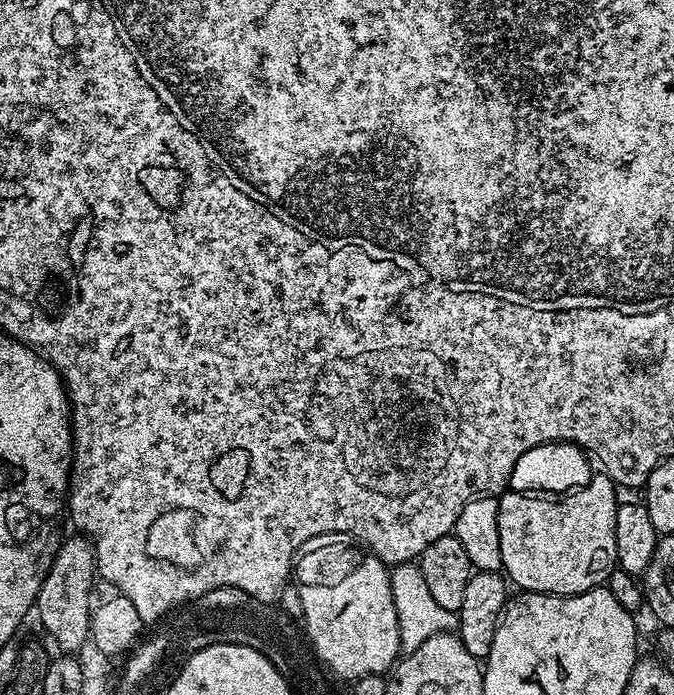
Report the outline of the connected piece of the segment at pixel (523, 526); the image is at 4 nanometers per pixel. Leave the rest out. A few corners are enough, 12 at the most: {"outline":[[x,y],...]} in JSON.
{"outline":[[617,485],[499,497],[502,572],[577,596],[616,567]]}

